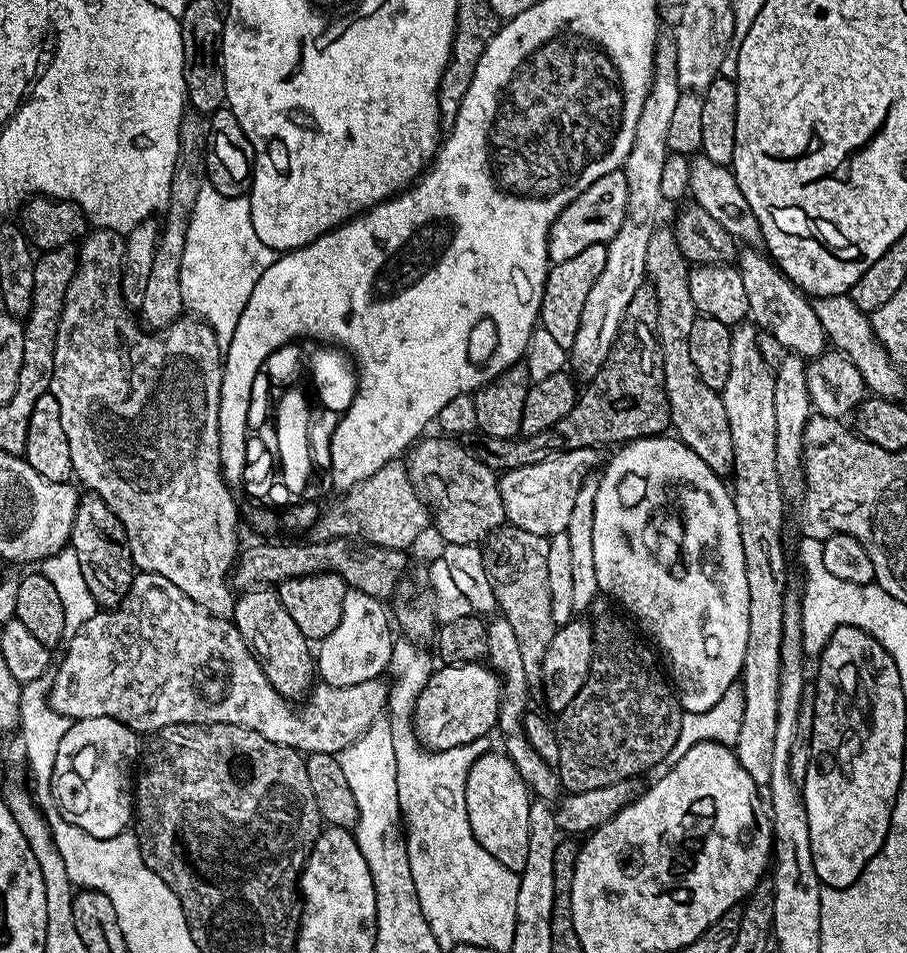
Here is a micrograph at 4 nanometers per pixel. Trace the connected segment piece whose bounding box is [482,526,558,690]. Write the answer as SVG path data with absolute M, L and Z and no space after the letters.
M501 526L487 537L482 548L499 615L514 628L528 687L532 690L541 687L540 661L546 658L546 650L558 627L550 614L550 577L546 567L548 541L549 537L530 534L521 528Z

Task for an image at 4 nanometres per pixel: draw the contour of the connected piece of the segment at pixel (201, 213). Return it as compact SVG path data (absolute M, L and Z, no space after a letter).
M202 188L189 218L181 262L181 294L187 307L196 311L193 313L206 318L220 345L226 346L234 338L238 318L242 318L242 310L246 310L246 302L250 302L258 278L266 274L277 255L254 234L247 195L223 196L216 188Z

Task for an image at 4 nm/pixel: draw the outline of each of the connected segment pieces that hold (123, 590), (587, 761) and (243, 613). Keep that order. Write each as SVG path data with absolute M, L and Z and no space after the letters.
M81 495L72 527L70 546L78 554L78 566L82 566L82 578L86 578L86 590L90 590L96 605L107 610L115 608L128 597L134 565L127 543L123 539L115 540L114 537L107 536L103 526L96 521L96 516L111 517L110 506L106 506L106 502L102 502L102 498L98 495Z
M597 602L590 609L591 615L596 615L596 620L591 621L596 649L592 655L590 674L582 690L578 690L574 702L559 713L557 720L560 721L554 724L558 742L558 762L555 767L559 773L559 783L568 787L569 793L598 790L598 786L631 780L639 777L639 772L650 771L671 754L672 747L675 749L679 745L680 731L684 729L684 712L673 685L656 665L657 653L651 647L648 649L614 613L604 612L602 604Z
M257 587L245 591L241 596L244 597L235 601L231 619L248 649L256 655L270 686L274 686L279 696L293 702L307 697L314 684L314 648L302 630L298 630L294 618L286 614L286 606L282 606L279 591L271 587Z

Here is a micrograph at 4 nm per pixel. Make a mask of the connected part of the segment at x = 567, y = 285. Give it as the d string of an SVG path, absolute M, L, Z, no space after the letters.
M595 244L582 250L575 258L552 264L548 269L538 324L567 350L574 346L574 337L578 335L578 322L582 322L582 309L586 306L586 298L590 295L594 282L598 282L598 274L602 274L606 267L607 253L608 245Z

